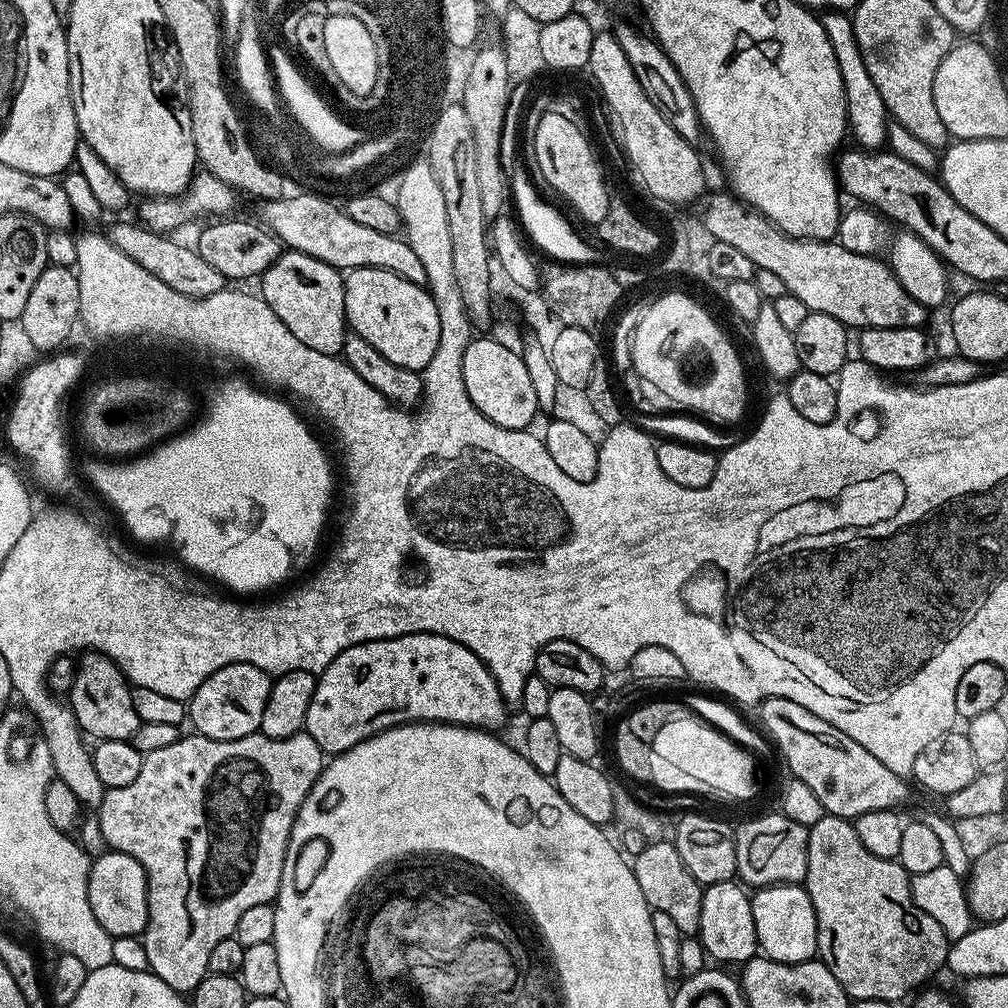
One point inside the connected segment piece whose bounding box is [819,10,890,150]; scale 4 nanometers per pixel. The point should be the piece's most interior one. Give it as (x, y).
(868, 119)

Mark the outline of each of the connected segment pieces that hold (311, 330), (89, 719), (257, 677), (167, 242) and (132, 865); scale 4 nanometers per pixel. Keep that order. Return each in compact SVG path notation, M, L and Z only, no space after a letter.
M281 251L278 259L259 277L259 295L282 318L286 330L310 346L310 350L318 350L318 354L340 356L344 351L346 321L344 318L344 276L341 269L330 266L318 258L310 258L310 254Z
M88 650L81 656L84 657L79 657L72 689L66 694L77 728L85 737L93 736L93 741L96 742L101 740L131 741L141 723L138 714L134 711L132 688L128 679L110 657L103 656L100 652Z
M231 664L222 666L187 701L186 712L197 733L215 740L246 738L259 733L262 710L266 710L266 698L270 698L273 677L258 670L253 664Z
M128 220L110 225L106 229L106 235L111 244L118 246L118 250L126 254L126 258L134 258L134 262L138 262L142 270L150 270L154 278L166 282L166 286L170 286L170 290L178 294L201 300L210 294L218 294L226 287L224 276L214 266L210 266L210 262L206 262L206 258L202 258L202 254L198 254L191 243L179 244L172 240L176 238L171 235L153 232L143 223L131 224Z
M104 850L91 861L88 880L88 896L90 909L94 910L94 918L98 918L98 925L113 938L118 936L143 937L144 927L148 925L148 879L142 866L130 854L122 854L111 850Z

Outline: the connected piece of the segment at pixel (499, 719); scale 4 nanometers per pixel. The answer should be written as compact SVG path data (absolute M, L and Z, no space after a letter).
M415 632L389 640L367 640L342 650L342 654L319 673L314 698L310 698L310 710L306 710L303 731L318 742L325 754L335 754L350 750L350 746L358 746L358 742L399 724L431 722L500 730L496 728L504 724L504 711L506 705L502 694L478 654L445 636Z

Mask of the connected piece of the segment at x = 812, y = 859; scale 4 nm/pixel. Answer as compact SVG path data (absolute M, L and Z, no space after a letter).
M826 814L808 828L806 878L802 887L810 894L810 902L814 902L818 926L816 950L819 959L828 967L830 974L838 978L842 990L852 1000L895 1002L907 992L915 993L921 986L927 985L927 980L939 968L945 967L950 941L942 926L914 904L909 879L899 859L878 858L878 854L870 854L870 850L862 846L853 821Z

